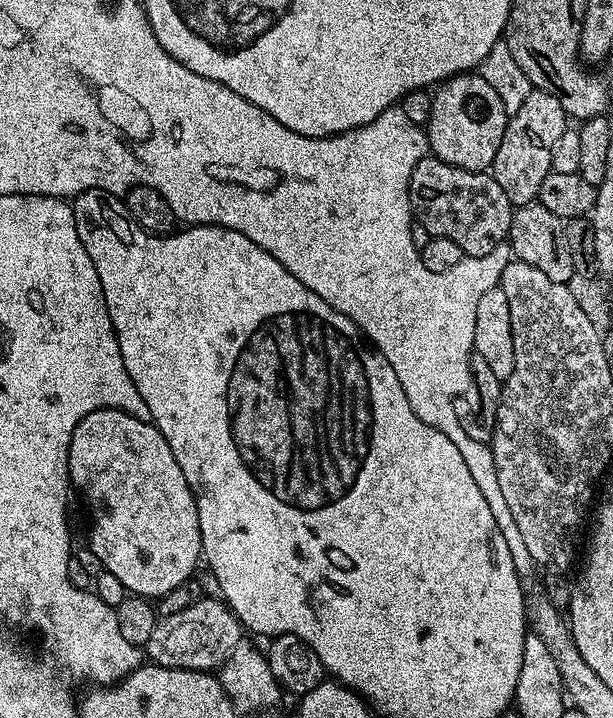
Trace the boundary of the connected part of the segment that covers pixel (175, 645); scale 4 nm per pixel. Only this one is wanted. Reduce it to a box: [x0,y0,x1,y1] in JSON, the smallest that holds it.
[146,598,242,672]

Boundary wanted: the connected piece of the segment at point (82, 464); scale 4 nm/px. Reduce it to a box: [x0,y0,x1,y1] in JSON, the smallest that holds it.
[68,408,202,598]

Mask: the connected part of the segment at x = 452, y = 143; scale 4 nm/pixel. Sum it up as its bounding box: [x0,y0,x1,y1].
[426,71,509,172]

